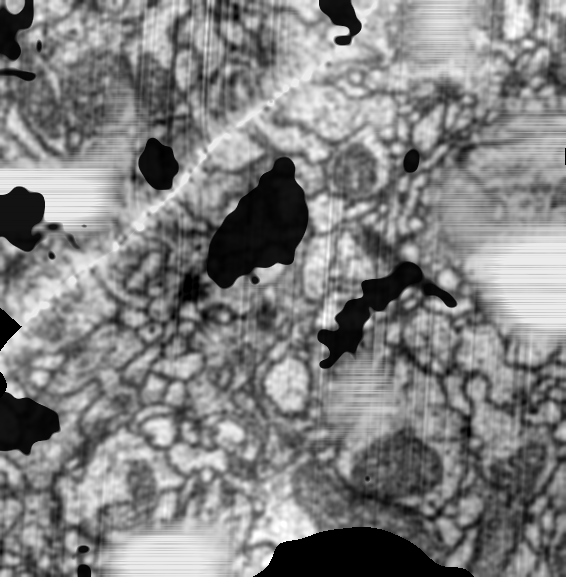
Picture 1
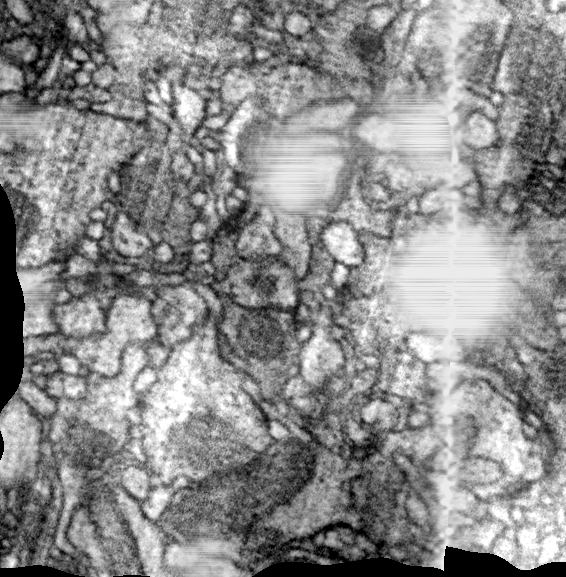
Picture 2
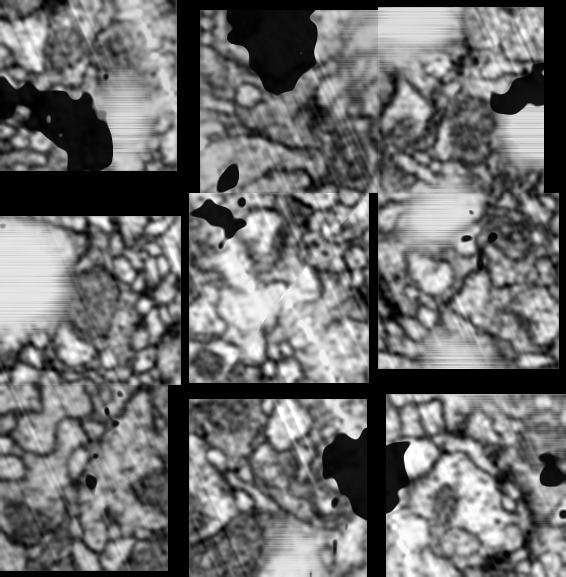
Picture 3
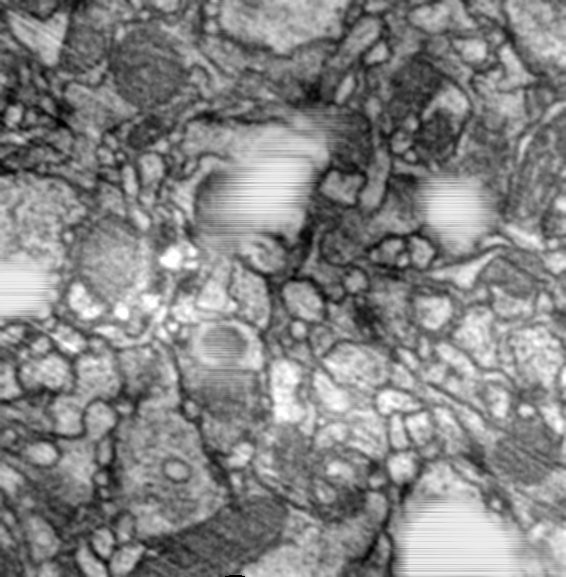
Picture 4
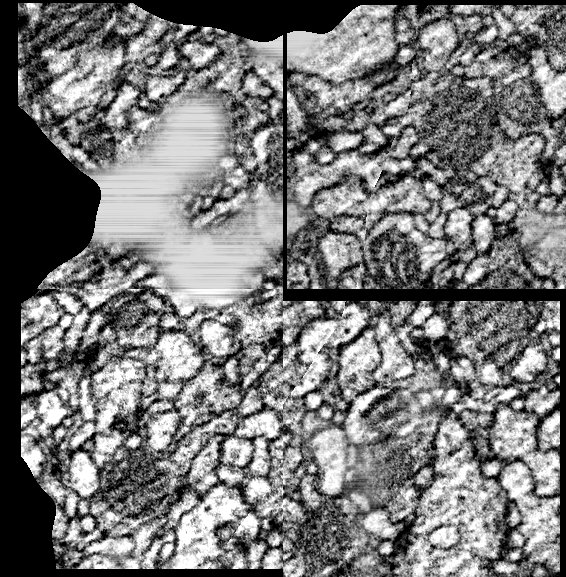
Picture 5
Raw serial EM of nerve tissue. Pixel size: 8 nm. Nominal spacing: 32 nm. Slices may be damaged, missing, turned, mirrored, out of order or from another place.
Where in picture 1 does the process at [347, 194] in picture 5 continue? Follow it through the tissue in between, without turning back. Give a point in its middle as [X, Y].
[295, 139]

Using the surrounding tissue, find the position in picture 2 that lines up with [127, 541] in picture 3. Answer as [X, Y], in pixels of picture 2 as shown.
[169, 488]

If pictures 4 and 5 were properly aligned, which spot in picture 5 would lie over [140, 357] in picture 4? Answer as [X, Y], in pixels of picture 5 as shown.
[473, 421]

